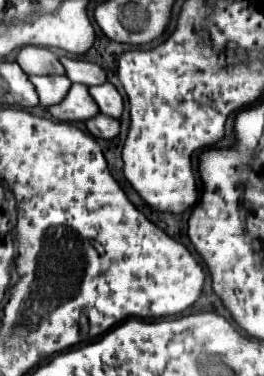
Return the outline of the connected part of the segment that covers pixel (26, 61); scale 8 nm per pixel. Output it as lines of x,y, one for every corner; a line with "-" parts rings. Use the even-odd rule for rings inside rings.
25,46
21,48
21,52
17,54
17,64
29,74
65,74
63,64
59,62
59,58
55,58
57,54
53,54
47,48
37,48
37,46

